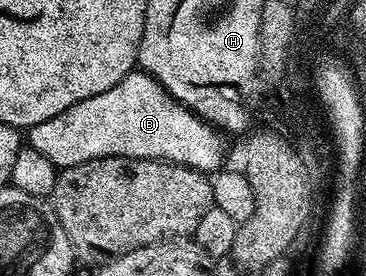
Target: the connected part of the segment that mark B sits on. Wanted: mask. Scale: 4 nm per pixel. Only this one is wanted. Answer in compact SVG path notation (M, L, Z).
M142 71L127 73L109 91L81 99L81 103L73 103L61 115L32 125L29 136L30 148L41 151L59 171L102 157L136 157L172 161L211 175L220 162L216 126L182 105L157 78Z

